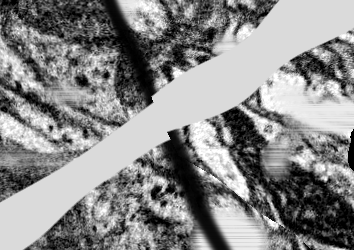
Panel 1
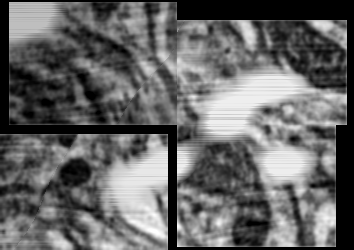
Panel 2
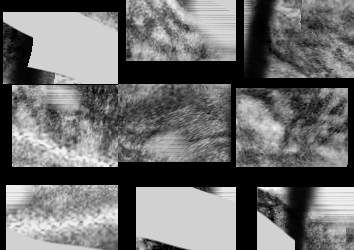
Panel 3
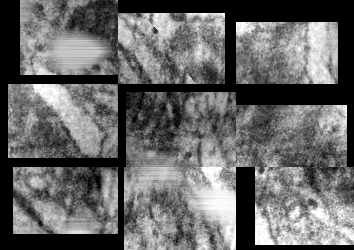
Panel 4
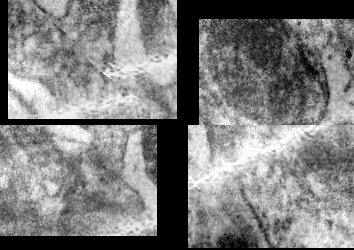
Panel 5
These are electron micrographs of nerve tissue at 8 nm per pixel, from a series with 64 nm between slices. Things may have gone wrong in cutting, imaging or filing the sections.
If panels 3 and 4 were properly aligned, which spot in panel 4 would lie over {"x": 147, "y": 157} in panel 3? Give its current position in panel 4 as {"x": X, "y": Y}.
{"x": 38, "y": 192}

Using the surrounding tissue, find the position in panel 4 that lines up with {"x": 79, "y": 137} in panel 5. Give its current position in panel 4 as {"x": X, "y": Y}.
{"x": 260, "y": 35}

